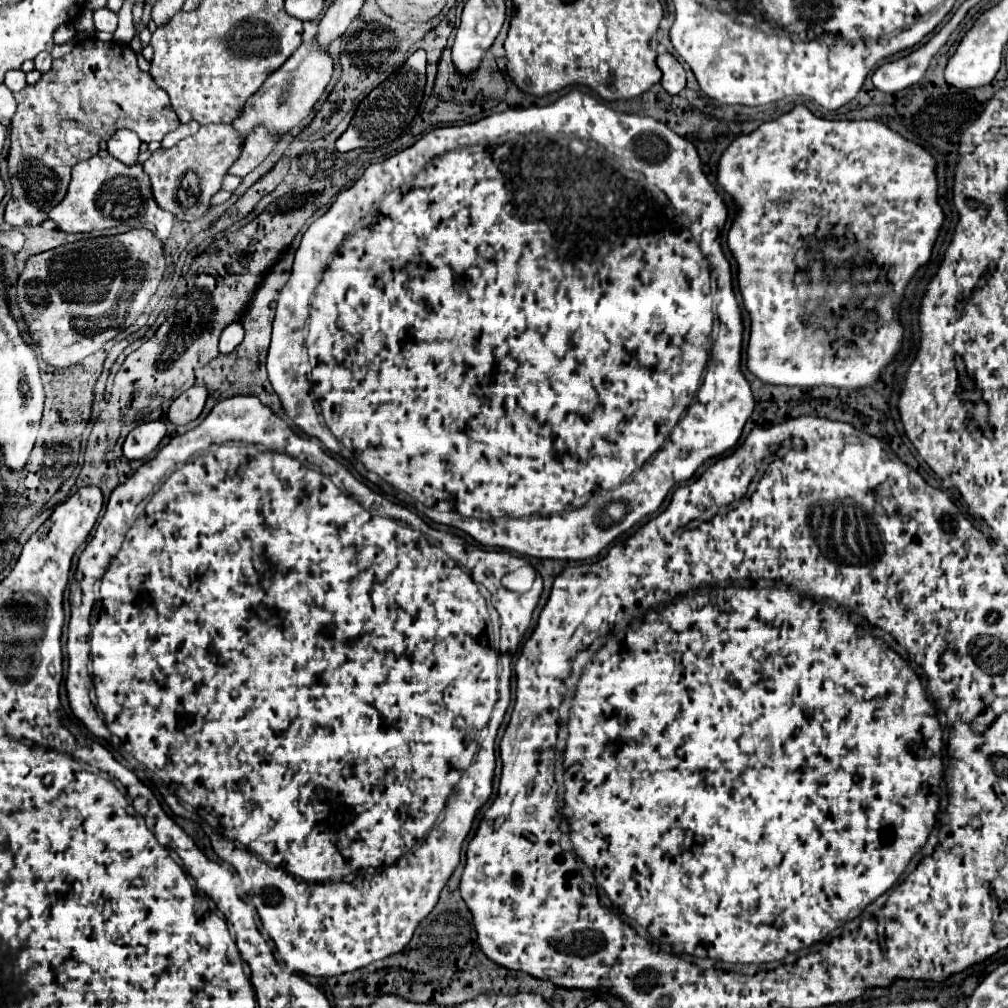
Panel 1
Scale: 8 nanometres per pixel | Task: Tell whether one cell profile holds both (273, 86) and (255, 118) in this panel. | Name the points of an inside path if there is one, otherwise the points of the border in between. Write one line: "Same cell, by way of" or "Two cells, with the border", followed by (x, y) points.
Same cell, by way of (267, 105)

